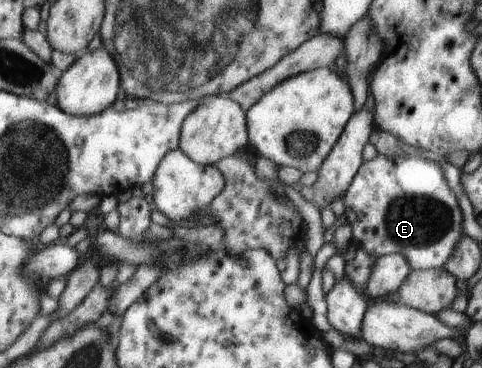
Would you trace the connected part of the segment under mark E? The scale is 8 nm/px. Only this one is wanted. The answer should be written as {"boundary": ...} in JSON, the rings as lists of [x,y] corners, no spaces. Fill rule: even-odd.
{"boundary":[[[378,154],[372,160],[363,161],[357,174],[354,176],[352,183],[350,183],[350,187],[348,187],[347,192],[342,198],[347,223],[350,223],[350,227],[352,227],[353,241],[358,241],[362,249],[366,249],[366,253],[370,253],[370,255],[383,256],[386,254],[400,253],[400,255],[404,255],[404,257],[408,259],[411,270],[444,268],[447,259],[450,259],[450,255],[452,255],[452,251],[454,251],[454,247],[456,247],[456,243],[460,241],[462,235],[465,235],[464,231],[462,231],[462,209],[460,209],[454,191],[450,189],[446,182],[446,177],[444,177],[442,167],[440,167],[438,162],[428,158],[423,158],[420,155],[396,155],[394,157]]]}

